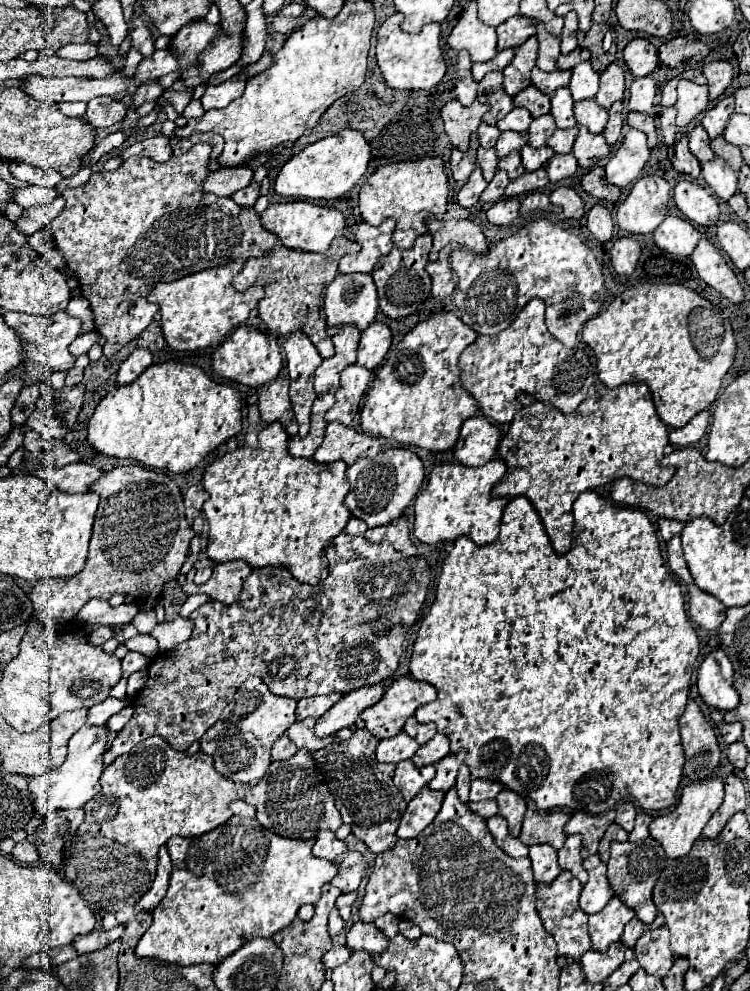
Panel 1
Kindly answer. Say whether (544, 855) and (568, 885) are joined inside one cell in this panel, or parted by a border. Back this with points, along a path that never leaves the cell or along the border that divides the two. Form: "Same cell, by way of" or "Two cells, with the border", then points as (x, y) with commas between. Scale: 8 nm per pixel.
Two cells, with the border (536, 883), (549, 884), (551, 883), (551, 881), (554, 881), (561, 874), (562, 870)

